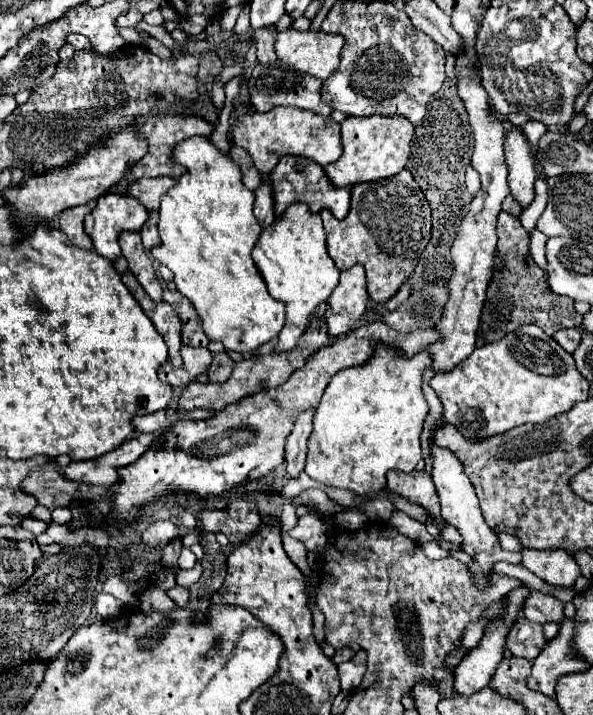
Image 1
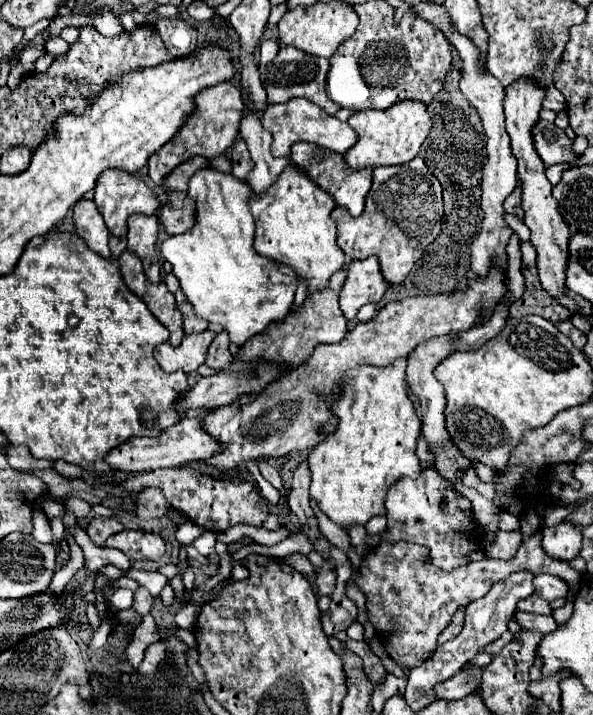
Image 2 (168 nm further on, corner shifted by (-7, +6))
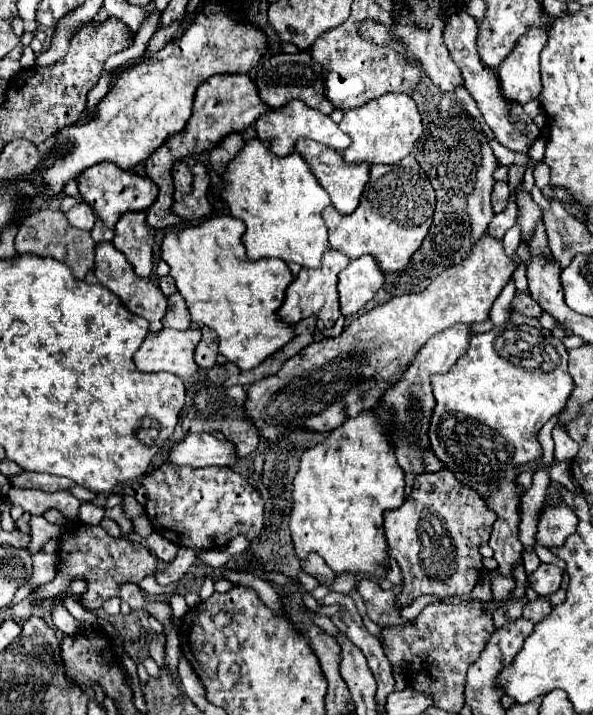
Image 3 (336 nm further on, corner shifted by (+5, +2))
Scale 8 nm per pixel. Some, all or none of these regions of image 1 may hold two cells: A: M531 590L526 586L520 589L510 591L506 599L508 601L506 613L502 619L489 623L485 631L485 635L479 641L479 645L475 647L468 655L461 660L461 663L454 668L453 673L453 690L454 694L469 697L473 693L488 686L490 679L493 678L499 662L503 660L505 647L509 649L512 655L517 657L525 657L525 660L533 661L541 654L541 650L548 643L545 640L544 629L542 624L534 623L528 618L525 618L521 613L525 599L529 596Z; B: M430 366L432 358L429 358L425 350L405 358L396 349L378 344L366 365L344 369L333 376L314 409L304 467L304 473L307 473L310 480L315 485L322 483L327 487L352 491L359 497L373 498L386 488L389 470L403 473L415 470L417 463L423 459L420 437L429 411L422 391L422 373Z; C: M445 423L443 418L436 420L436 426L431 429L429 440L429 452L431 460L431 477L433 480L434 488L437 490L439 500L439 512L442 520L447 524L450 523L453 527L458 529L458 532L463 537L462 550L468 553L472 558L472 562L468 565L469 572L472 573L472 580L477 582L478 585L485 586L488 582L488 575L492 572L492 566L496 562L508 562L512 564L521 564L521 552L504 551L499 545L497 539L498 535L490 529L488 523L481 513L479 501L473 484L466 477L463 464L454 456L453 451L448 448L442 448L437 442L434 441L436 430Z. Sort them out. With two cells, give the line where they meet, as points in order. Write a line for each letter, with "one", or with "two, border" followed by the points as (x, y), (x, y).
A: two, border (521, 613), (506, 632), (504, 640), (506, 646)
B: one
C: one

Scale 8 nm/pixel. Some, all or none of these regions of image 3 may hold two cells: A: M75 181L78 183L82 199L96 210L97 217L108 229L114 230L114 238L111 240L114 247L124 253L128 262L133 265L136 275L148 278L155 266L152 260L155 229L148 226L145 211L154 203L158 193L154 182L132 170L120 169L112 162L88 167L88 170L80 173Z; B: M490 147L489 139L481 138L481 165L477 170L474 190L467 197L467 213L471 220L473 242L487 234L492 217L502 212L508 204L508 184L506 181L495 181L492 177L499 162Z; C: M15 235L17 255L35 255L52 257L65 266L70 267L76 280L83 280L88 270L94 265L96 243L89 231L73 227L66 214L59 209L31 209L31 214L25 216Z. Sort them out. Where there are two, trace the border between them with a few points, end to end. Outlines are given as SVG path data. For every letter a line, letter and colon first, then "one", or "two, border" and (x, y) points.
A: two, border (144, 212), (142, 210), (124, 212), (117, 219), (113, 229)
B: two, border (495, 181), (490, 191), (490, 203), (494, 214)
C: one

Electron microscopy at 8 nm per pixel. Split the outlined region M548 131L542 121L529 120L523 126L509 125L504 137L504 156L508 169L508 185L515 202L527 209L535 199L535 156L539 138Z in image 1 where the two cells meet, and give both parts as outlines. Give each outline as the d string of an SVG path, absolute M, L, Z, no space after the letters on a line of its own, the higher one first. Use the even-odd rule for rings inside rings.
M529 120L522 126L522 132L526 136L526 140L529 140L534 157L538 153L539 138L542 137L546 131L548 131L548 128L542 121Z
M509 125L504 137L504 156L508 169L508 185L515 202L527 209L535 199L536 160L522 126Z

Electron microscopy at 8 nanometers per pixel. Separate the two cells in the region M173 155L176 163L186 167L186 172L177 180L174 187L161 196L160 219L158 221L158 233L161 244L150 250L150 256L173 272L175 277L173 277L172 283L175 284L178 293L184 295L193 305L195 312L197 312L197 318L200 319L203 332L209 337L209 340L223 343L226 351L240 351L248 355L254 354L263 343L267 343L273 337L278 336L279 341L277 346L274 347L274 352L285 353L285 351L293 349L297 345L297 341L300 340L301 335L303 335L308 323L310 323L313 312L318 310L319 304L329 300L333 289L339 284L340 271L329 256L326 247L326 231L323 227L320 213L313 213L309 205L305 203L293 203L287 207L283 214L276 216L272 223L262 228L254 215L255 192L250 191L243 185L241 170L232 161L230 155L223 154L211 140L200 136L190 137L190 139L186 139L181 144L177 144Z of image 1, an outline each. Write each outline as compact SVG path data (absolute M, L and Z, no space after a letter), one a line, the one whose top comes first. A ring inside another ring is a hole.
M193 136L177 144L174 160L186 167L186 172L160 199L158 233L161 244L150 250L150 256L168 267L175 277L176 290L191 302L203 332L209 340L223 343L226 351L254 354L263 343L278 336L286 322L286 306L269 294L267 285L257 270L251 251L263 231L254 215L255 192L243 185L241 170L231 156L223 154L206 137Z
M297 202L289 205L283 214L276 216L272 223L263 228L259 241L251 251L251 259L261 273L269 294L286 306L286 322L278 335L277 346L274 347L274 352L285 353L297 345L297 341L310 323L313 312L318 310L319 304L329 300L333 289L339 284L340 271L329 256L326 247L326 231L320 213L313 213L305 203Z

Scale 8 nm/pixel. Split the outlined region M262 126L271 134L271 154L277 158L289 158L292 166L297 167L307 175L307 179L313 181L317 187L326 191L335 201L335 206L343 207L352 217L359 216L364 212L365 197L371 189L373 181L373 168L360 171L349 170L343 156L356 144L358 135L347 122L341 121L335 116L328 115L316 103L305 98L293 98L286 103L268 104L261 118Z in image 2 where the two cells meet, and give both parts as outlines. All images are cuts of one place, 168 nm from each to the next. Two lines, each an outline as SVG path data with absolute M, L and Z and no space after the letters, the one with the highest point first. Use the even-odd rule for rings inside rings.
M293 98L286 103L268 104L261 118L262 126L271 134L271 154L277 158L289 158L291 147L298 142L314 143L323 149L344 156L356 144L358 135L347 122L328 115L316 103L305 98Z
M298 142L291 147L289 162L292 166L304 172L304 175L307 175L307 179L313 181L317 187L332 196L335 206L345 208L352 217L359 216L364 212L365 197L370 191L373 181L373 168L360 171L349 170L342 155L308 142Z

